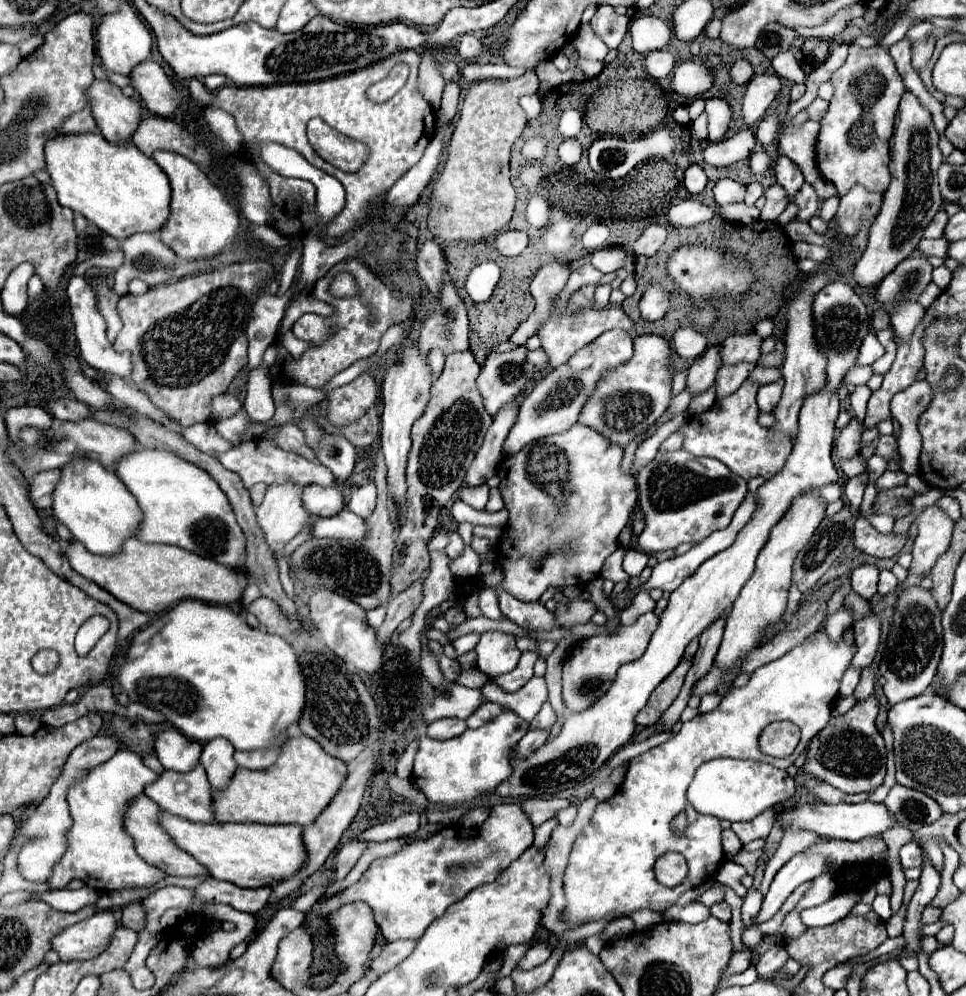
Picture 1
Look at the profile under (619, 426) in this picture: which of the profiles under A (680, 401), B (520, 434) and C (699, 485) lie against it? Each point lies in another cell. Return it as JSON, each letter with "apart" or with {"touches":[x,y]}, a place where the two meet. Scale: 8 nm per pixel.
{"A":{"touches":[666,409]},"B":{"touches":[602,377]},"C":"apart"}

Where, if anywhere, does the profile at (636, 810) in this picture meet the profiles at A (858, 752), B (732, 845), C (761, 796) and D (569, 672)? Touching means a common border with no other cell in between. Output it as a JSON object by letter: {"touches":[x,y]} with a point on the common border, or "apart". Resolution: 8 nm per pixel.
{"A":{"touches":[818,732]},"B":{"touches":[722,844]},"C":{"touches":[722,757]},"D":"apart"}

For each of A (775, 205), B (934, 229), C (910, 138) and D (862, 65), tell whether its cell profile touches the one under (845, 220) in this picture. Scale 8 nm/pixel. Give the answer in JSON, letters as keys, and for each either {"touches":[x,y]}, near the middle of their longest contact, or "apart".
{"A":"apart","B":"apart","C":{"touches":[880,206]},"D":{"touches":[861,186]}}

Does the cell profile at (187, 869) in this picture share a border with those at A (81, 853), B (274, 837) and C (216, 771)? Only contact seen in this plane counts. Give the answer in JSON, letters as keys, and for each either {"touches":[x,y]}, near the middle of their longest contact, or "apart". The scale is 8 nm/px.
{"A":{"touches":[132,839]},"B":{"touches":[179,847]},"C":"apart"}

